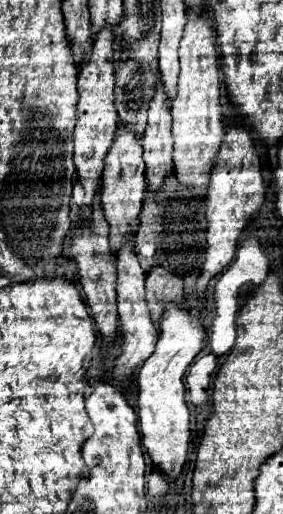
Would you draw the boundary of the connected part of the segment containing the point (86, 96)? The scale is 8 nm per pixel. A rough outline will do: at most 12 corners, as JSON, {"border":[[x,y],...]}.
{"border":[[113,27],[79,71],[77,179],[95,181],[111,149]]}

